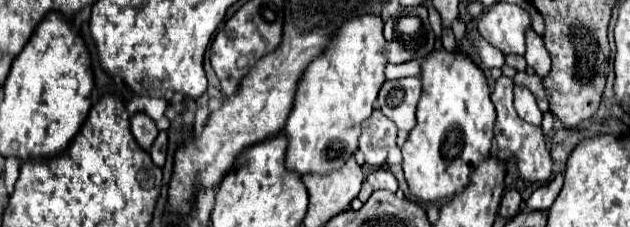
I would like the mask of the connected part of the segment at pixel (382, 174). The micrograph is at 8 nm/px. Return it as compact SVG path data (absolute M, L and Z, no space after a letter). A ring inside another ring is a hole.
M375 170L371 172L365 182L363 182L363 188L359 192L359 200L365 202L373 190L379 190L379 188L385 188L385 190L391 190L391 192L397 192L397 178L389 172L389 170Z

